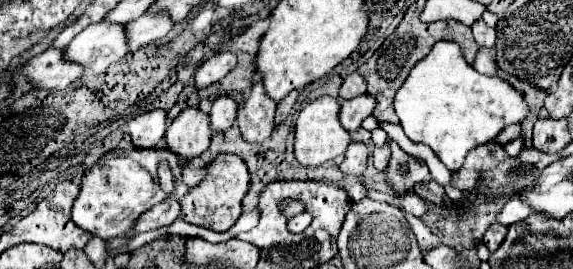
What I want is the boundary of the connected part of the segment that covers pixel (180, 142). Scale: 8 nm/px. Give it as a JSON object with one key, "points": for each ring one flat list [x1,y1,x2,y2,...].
{"points":[[186,107,168,127,164,141,166,147,184,159,192,159,204,153,210,147,212,129,208,113,202,113,198,107]]}

